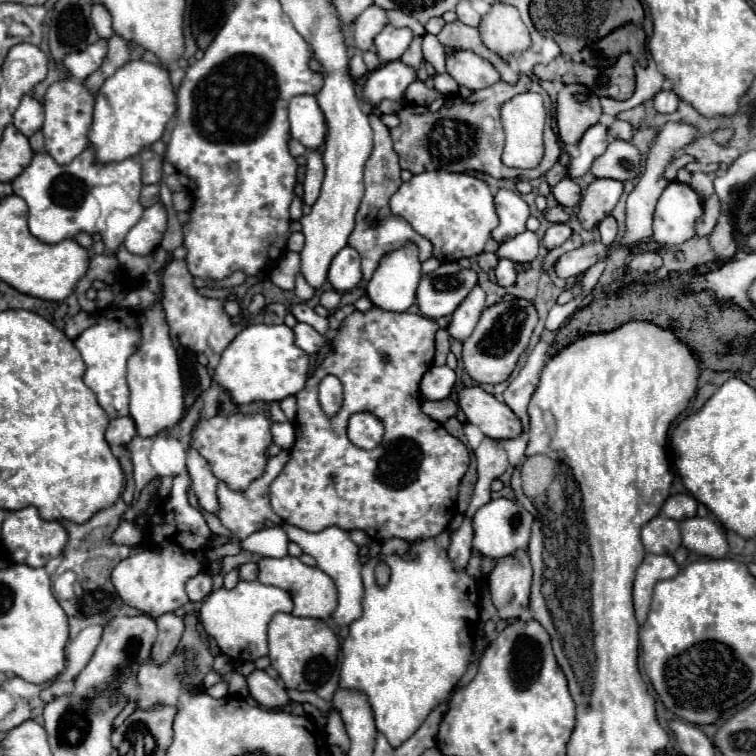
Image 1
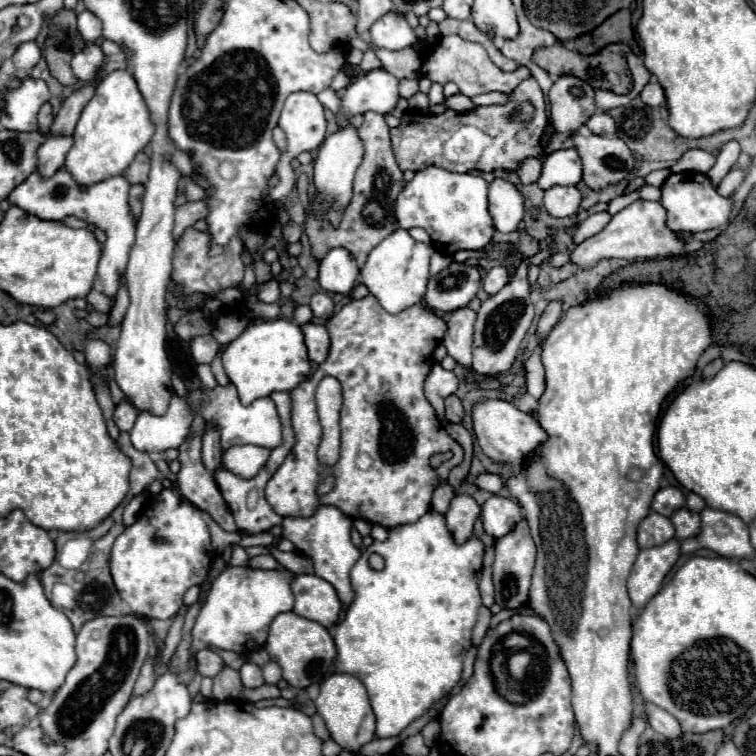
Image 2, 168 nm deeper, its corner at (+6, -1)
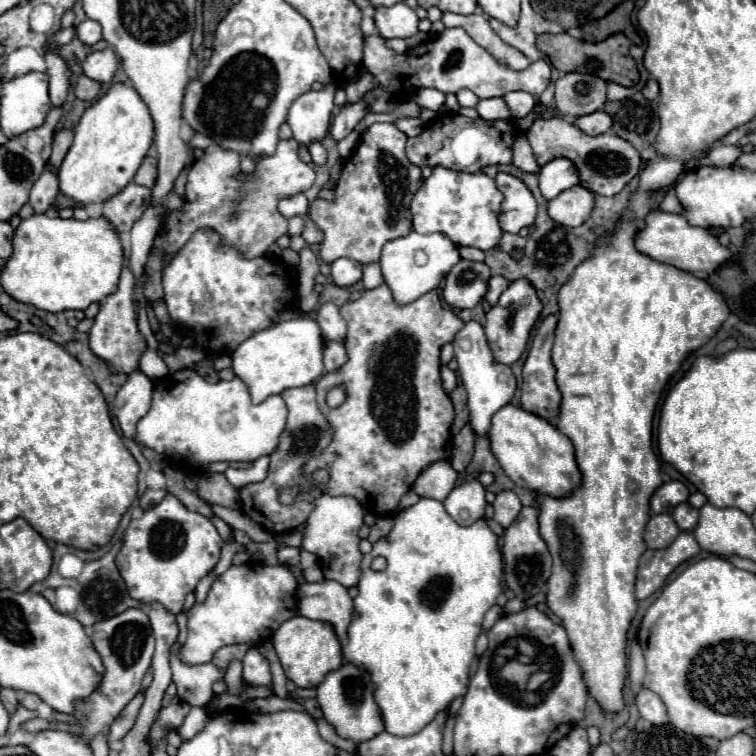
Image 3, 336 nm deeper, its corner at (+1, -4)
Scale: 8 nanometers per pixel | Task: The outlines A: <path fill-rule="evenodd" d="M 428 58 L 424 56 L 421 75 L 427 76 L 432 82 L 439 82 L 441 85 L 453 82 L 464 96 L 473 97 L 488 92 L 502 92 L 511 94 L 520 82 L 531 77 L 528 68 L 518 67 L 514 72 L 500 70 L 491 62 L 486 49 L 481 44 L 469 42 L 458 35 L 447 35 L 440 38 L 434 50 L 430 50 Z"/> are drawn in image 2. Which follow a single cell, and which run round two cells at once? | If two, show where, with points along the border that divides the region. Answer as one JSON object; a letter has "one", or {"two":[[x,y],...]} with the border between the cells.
{"A":"one"}

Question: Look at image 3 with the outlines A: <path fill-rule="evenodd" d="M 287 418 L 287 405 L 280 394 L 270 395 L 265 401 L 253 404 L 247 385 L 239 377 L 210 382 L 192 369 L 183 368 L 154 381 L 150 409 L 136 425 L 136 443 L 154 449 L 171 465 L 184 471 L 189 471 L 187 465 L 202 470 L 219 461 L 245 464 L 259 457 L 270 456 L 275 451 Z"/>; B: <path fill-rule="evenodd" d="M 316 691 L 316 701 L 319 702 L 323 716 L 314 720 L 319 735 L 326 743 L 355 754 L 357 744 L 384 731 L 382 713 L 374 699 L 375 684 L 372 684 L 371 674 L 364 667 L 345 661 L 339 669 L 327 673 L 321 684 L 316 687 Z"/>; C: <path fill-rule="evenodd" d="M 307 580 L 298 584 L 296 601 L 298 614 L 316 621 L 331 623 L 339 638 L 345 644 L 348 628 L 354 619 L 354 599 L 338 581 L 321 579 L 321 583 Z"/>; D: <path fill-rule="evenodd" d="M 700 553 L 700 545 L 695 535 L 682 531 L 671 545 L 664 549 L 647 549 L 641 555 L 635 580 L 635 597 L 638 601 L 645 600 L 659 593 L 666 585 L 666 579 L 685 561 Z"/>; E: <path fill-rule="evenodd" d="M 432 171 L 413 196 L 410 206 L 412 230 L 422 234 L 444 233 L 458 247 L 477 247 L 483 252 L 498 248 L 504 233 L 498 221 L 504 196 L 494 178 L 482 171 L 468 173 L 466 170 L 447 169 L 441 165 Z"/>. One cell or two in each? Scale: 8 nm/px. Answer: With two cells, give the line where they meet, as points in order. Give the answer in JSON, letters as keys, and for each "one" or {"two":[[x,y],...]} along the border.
{"A":"one","B":{"two":[[323,715],[341,736],[351,739],[356,744]]},"C":"one","D":"one","E":"one"}

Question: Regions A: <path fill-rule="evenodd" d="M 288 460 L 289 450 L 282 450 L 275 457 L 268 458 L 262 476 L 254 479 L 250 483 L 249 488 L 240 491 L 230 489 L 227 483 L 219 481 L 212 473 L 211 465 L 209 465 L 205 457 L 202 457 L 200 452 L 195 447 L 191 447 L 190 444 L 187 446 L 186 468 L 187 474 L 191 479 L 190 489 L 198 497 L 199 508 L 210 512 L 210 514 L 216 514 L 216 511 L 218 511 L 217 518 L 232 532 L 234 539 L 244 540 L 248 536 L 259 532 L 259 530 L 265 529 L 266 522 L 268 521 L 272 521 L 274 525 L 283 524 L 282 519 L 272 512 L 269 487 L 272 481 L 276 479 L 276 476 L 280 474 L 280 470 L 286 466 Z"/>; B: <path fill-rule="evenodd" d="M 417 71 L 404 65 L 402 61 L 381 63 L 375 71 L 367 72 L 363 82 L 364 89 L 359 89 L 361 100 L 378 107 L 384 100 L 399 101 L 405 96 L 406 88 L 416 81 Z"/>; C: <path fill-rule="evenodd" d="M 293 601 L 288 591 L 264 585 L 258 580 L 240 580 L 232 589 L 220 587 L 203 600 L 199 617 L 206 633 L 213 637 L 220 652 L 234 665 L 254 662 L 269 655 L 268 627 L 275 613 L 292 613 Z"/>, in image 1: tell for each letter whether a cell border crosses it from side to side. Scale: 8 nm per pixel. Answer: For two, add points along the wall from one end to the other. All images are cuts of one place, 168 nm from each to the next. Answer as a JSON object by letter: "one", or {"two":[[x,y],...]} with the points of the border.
{"A":{"two":[[219,481],[216,486],[218,510]]},"B":"one","C":"one"}

